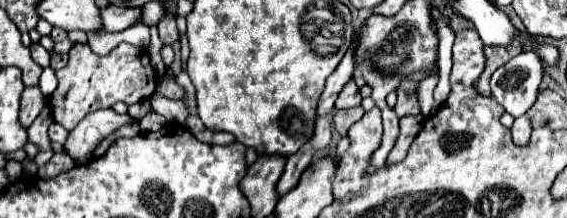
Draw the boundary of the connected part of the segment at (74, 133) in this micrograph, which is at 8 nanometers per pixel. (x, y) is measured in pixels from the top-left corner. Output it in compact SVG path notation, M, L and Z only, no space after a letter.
M97 110L85 116L71 132L69 140L65 142L65 152L81 162L87 154L91 154L101 140L105 140L109 134L113 134L121 126L131 126L137 124L129 114L117 114L115 110Z

